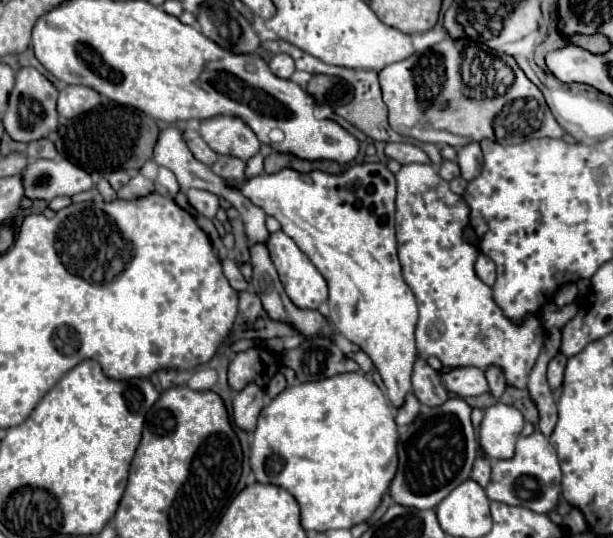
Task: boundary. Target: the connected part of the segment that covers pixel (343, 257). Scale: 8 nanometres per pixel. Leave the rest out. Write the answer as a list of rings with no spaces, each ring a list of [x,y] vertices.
[[[353,164],[341,174],[327,174],[311,170],[301,174],[291,168],[283,168],[275,174],[259,174],[251,180],[225,180],[231,188],[237,188],[255,206],[263,208],[267,216],[273,216],[283,232],[295,240],[295,244],[311,258],[317,270],[329,284],[329,320],[339,334],[355,342],[379,370],[387,396],[393,406],[401,406],[405,394],[411,392],[411,370],[417,360],[415,348],[415,324],[417,304],[411,288],[401,276],[401,264],[397,258],[395,240],[395,176],[385,164]]]

